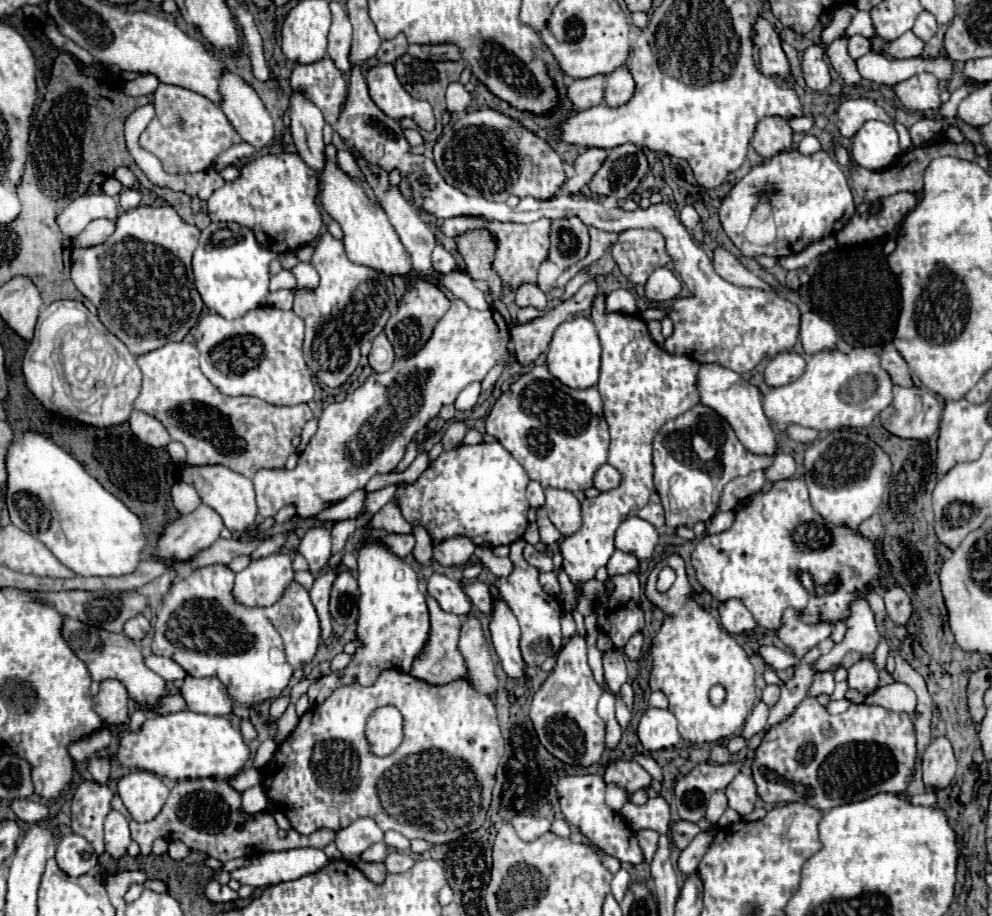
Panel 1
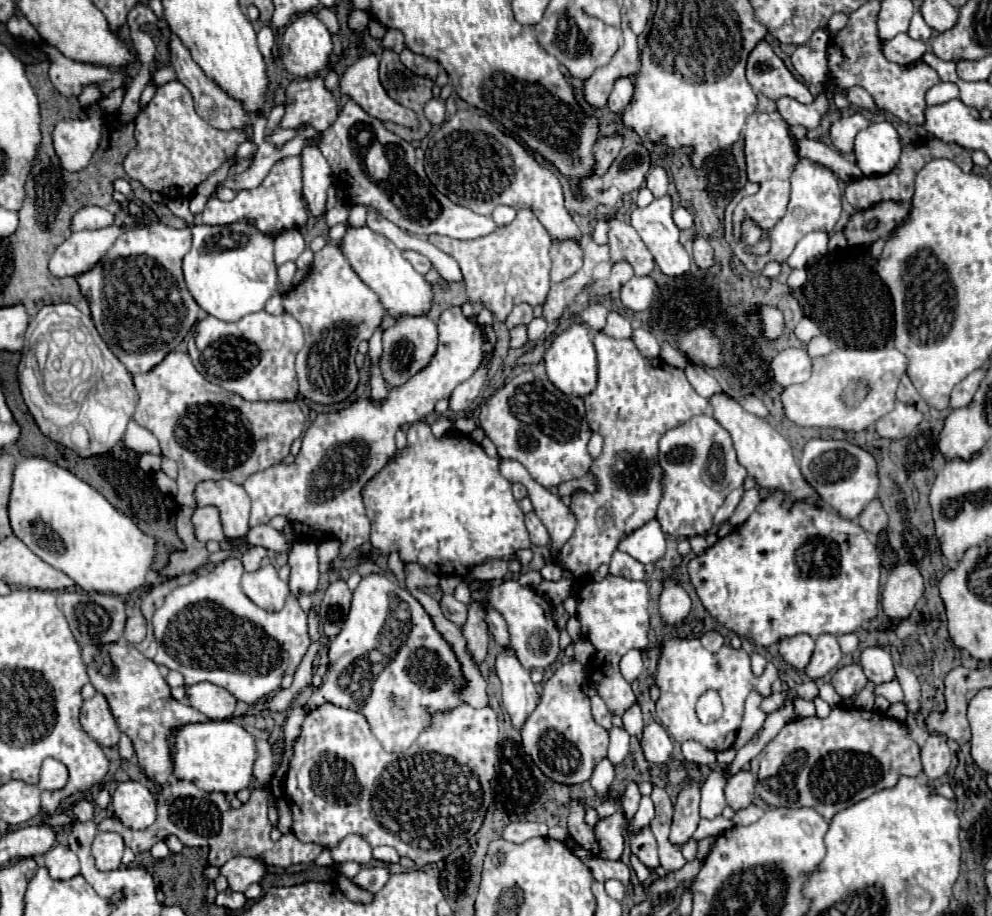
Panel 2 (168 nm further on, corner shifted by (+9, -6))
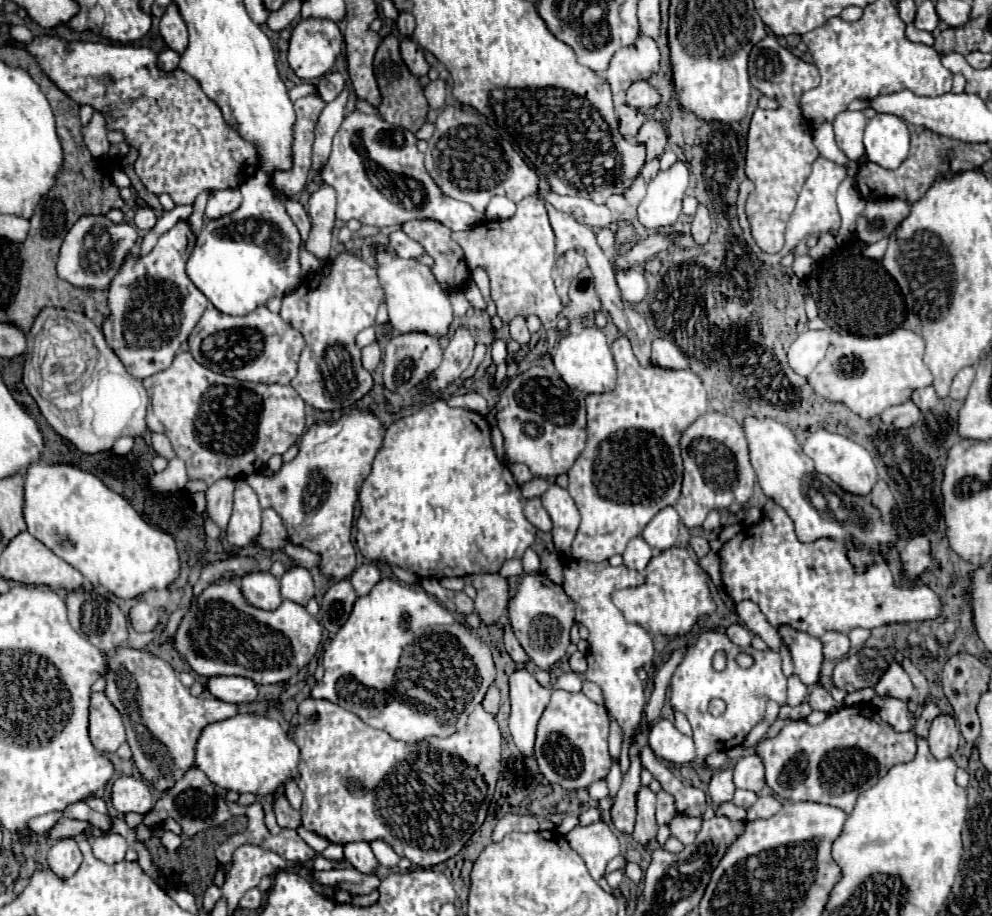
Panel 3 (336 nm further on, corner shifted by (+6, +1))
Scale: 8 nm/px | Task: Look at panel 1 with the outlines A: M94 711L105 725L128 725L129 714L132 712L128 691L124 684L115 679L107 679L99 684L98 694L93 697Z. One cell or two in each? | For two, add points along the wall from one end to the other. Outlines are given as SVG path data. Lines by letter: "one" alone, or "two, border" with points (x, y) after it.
A: one

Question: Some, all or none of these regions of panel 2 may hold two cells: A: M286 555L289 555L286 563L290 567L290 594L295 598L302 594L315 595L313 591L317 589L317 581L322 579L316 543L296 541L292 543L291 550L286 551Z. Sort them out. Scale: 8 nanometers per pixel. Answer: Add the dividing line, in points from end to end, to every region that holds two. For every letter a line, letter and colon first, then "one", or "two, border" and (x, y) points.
A: one

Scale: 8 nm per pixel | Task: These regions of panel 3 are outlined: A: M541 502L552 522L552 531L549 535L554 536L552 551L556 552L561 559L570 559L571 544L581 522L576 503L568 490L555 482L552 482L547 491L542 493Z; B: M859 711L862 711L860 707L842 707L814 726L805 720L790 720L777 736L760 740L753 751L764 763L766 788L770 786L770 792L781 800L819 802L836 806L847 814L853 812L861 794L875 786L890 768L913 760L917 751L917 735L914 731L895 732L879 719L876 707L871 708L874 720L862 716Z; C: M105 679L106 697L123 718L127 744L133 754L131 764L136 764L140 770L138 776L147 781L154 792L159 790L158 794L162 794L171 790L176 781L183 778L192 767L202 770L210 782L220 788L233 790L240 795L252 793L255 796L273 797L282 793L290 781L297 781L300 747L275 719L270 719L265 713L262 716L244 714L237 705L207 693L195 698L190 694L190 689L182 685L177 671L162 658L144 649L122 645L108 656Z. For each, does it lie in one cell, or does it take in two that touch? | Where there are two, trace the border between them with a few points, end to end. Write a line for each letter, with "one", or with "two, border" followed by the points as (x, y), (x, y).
A: one
B: one
C: two, border (241, 711), (226, 719), (210, 723), (199, 734), (195, 746), (195, 766)

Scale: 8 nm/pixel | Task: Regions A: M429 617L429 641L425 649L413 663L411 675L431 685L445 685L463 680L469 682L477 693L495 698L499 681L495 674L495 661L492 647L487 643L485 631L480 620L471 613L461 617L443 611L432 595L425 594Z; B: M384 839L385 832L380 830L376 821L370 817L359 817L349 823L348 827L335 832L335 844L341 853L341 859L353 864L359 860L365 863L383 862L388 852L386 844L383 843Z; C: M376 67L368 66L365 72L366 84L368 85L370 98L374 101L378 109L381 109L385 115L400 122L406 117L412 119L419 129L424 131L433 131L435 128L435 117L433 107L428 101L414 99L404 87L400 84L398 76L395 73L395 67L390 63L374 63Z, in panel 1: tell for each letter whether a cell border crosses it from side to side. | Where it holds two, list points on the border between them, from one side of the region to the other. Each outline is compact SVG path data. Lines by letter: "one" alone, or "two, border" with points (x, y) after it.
A: two, border (463, 617), (458, 638), (458, 650), (465, 660), (469, 681)
B: two, border (382, 842), (379, 841), (372, 844), (360, 856), (361, 859)
C: one

